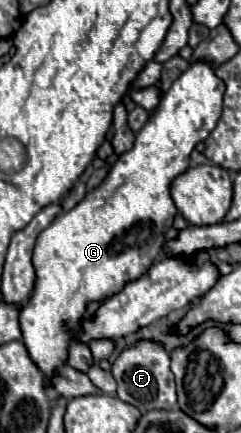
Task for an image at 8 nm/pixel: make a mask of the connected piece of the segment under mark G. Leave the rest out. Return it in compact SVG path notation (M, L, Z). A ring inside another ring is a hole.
M191 64L161 98L153 116L137 134L135 146L117 158L107 178L95 190L87 192L87 196L75 208L57 214L55 220L37 236L33 252L35 286L29 300L23 304L23 310L19 310L19 324L27 352L35 366L39 366L47 382L51 380L51 374L55 374L55 370L67 360L67 350L75 340L75 330L79 330L79 322L83 322L87 304L103 302L111 298L111 294L123 290L127 282L141 278L143 270L149 270L161 254L165 232L173 226L173 218L177 214L173 198L169 194L169 186L179 174L189 168L189 154L193 152L197 142L203 142L215 128L221 116L223 92L225 84L215 76L211 64Z

